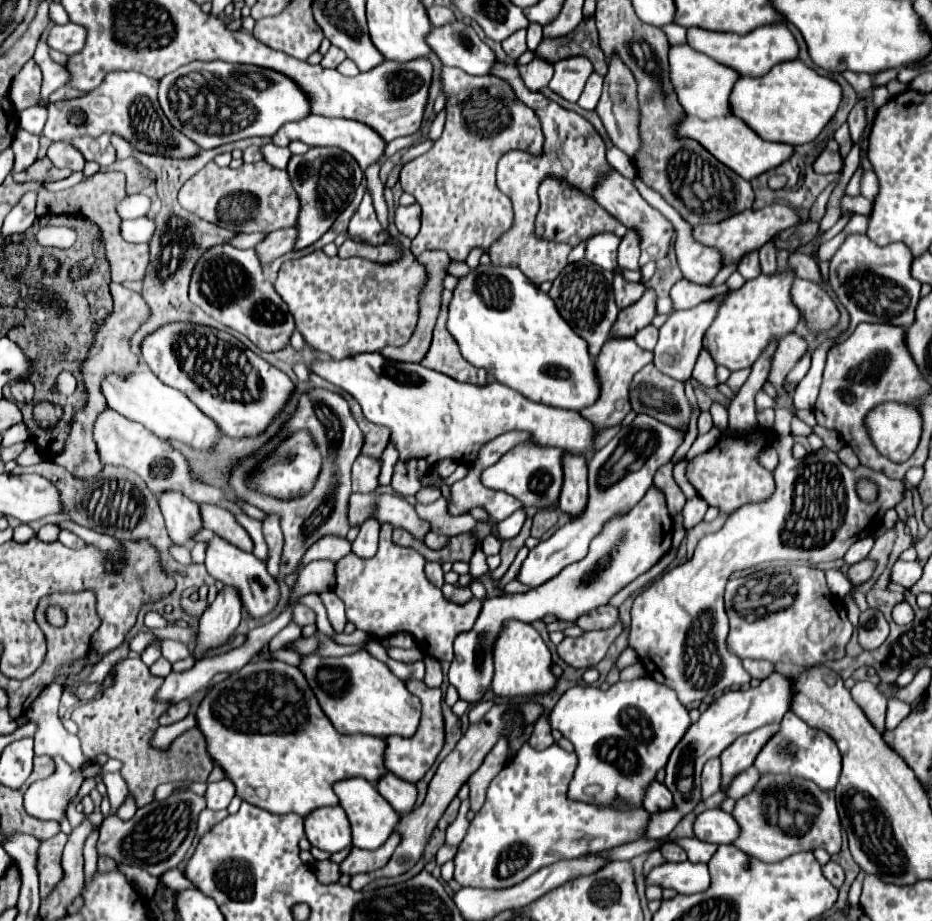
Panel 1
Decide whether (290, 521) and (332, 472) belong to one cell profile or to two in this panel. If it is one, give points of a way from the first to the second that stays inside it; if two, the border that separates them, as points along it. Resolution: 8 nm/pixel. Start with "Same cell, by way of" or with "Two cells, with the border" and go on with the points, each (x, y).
Same cell, by way of (297, 510)

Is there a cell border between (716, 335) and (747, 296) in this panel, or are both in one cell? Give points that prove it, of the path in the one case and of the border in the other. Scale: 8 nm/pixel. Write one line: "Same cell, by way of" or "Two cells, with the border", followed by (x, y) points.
Same cell, by way of (749, 311)

